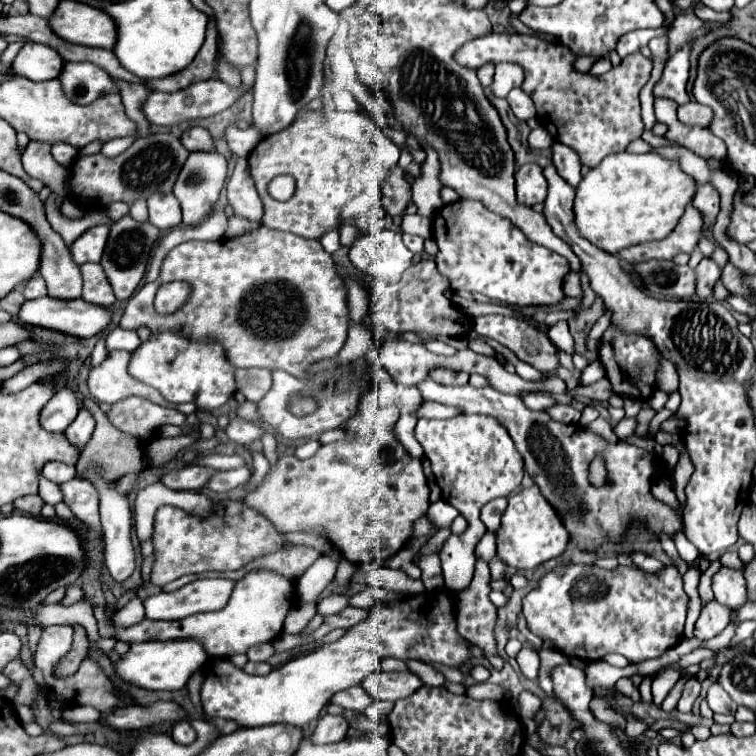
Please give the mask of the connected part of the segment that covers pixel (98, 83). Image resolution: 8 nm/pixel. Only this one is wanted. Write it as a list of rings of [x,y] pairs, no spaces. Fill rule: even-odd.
[[[87,61],[65,63],[65,69],[59,75],[59,81],[63,85],[63,93],[73,103],[79,103],[79,105],[89,105],[91,101],[107,93],[119,95],[119,87],[111,79],[111,75],[107,75],[107,71],[103,71],[101,67],[95,67],[95,63],[87,63]]]

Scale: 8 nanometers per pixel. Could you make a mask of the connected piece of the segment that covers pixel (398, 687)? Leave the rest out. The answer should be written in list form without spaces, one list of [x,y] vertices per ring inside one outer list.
[[[373,671],[363,679],[361,685],[375,701],[397,701],[415,693],[423,683],[415,673]]]

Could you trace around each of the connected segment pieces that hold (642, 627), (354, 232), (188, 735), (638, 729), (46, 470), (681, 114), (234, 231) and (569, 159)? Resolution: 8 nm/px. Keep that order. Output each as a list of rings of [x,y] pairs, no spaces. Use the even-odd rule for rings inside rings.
[[[557,565],[539,579],[539,587],[523,597],[523,615],[531,633],[551,641],[557,651],[583,663],[619,653],[631,663],[661,657],[683,637],[689,597],[675,567],[647,575],[639,567],[613,571],[595,565]]]
[[[343,223],[343,225],[339,227],[339,235],[341,235],[341,245],[343,245],[343,247],[349,247],[349,245],[357,239],[359,229],[357,229],[355,225],[351,225],[351,223]]]
[[[181,721],[181,723],[175,723],[175,725],[173,725],[171,737],[173,737],[173,741],[177,741],[177,743],[181,743],[181,745],[189,745],[189,743],[195,741],[197,735],[195,735],[193,727],[189,725],[189,721]]]
[[[629,717],[629,719],[627,719],[627,727],[625,727],[625,735],[627,735],[629,739],[637,739],[645,729],[647,729],[645,723],[641,723],[641,721],[635,719],[635,717]]]
[[[51,461],[51,463],[43,465],[43,475],[53,483],[65,483],[65,481],[75,479],[77,469],[75,469],[75,465],[65,465],[65,463],[59,463],[59,461]]]
[[[691,99],[689,103],[677,107],[677,117],[679,117],[679,121],[683,121],[685,125],[709,127],[709,123],[711,123],[711,109]]]
[[[233,215],[233,219],[229,219],[229,227],[227,227],[225,237],[241,237],[241,235],[255,231],[257,227],[259,227],[259,223],[251,223],[239,215]]]
[[[555,143],[553,145],[553,165],[557,167],[557,173],[571,187],[579,185],[579,181],[581,181],[581,161],[579,161],[579,155],[571,147],[565,147],[563,143]]]

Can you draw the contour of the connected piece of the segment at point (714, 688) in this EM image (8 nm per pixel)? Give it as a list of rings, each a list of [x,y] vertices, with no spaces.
[[[717,683],[711,685],[711,689],[707,693],[707,703],[709,703],[709,707],[711,707],[713,713],[735,715],[735,703],[731,701],[731,697]]]

